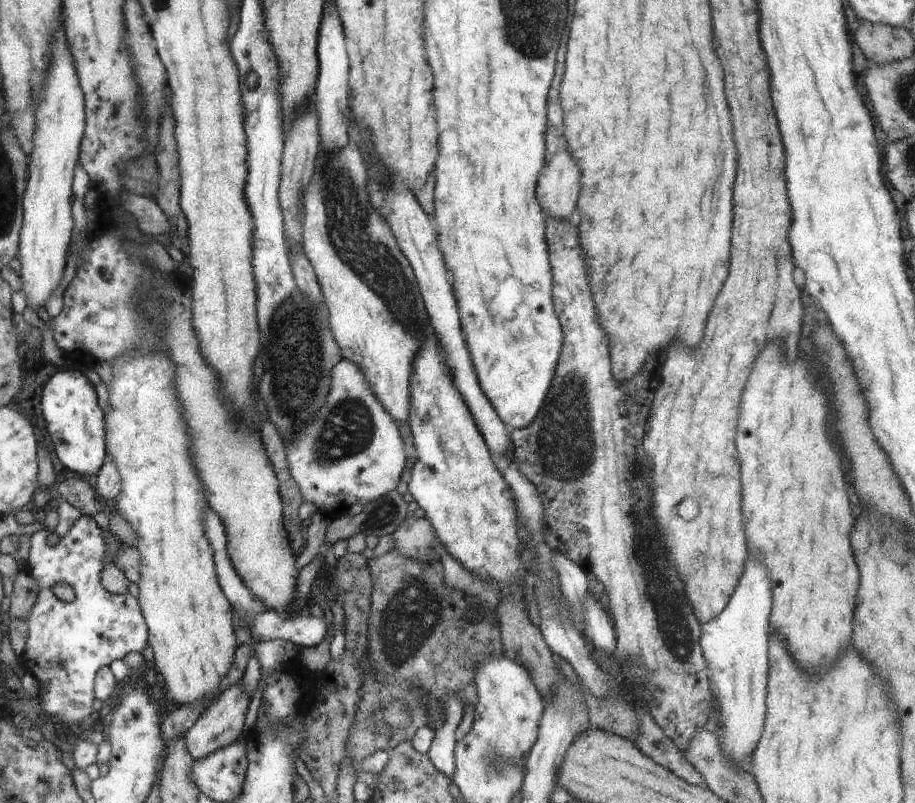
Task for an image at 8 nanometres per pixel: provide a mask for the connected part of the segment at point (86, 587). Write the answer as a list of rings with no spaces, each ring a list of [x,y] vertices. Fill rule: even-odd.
[[[81,516],[70,530],[60,537],[58,544],[46,544],[46,537],[49,532],[44,530],[35,532],[30,537],[30,552],[27,563],[27,570],[38,585],[38,595],[32,610],[26,616],[28,625],[28,638],[26,648],[22,654],[22,667],[26,673],[30,673],[38,680],[38,703],[41,714],[56,720],[66,735],[76,733],[84,729],[84,718],[90,716],[92,712],[92,702],[94,702],[94,676],[102,670],[106,664],[104,660],[122,660],[130,652],[148,653],[148,628],[147,622],[143,618],[142,610],[136,598],[129,592],[124,594],[110,594],[102,588],[100,573],[110,562],[115,562],[117,554],[126,546],[120,540],[117,553],[108,556],[108,544],[104,537],[104,531],[98,526],[96,521],[90,516]],[[56,584],[68,584],[74,589],[76,595],[74,601],[65,603],[59,600],[52,586]]]

